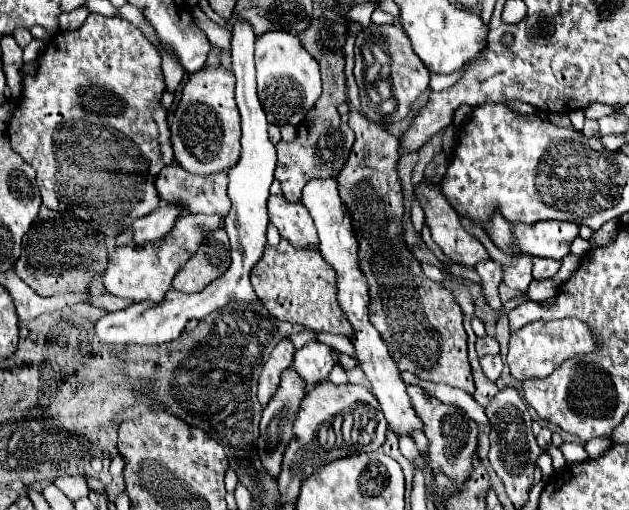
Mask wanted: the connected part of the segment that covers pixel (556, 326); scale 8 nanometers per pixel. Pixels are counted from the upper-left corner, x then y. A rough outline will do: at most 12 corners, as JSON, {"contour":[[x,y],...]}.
{"contour":[[576,318],[540,320],[511,334],[517,380],[545,378],[595,350]]}

